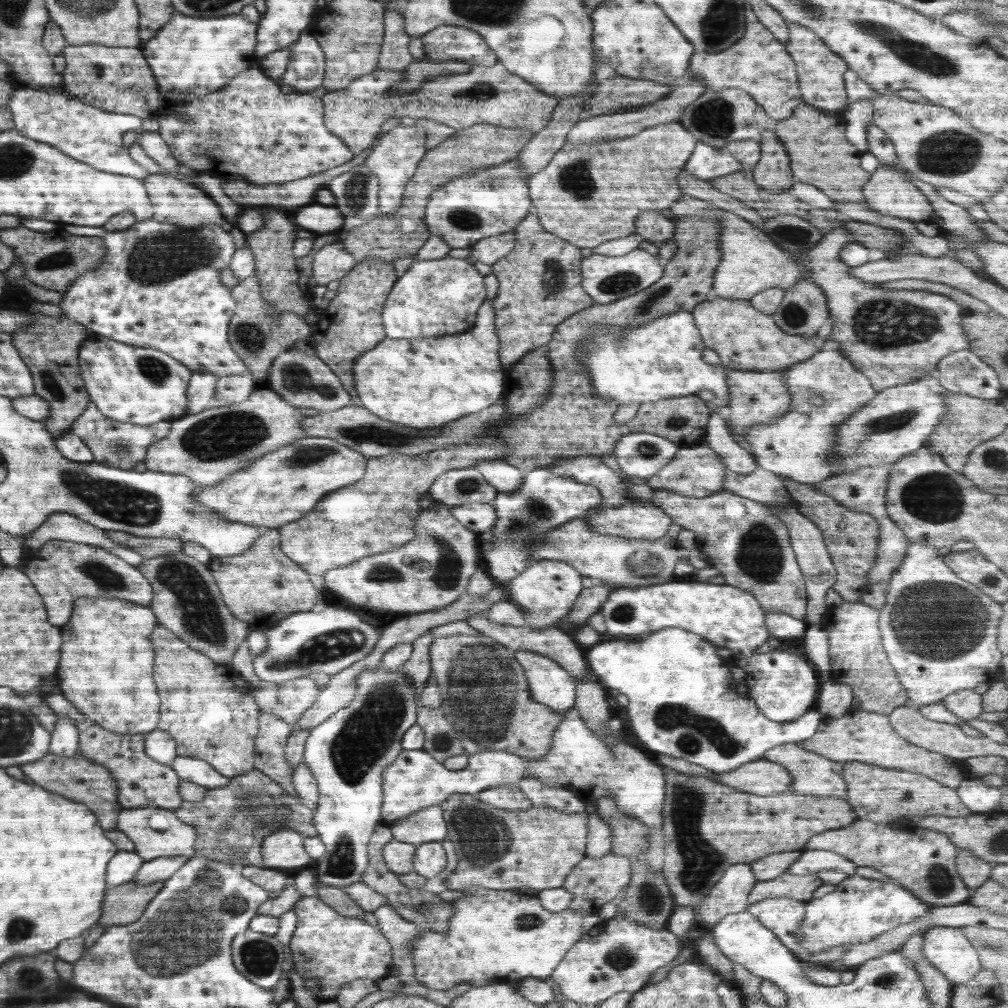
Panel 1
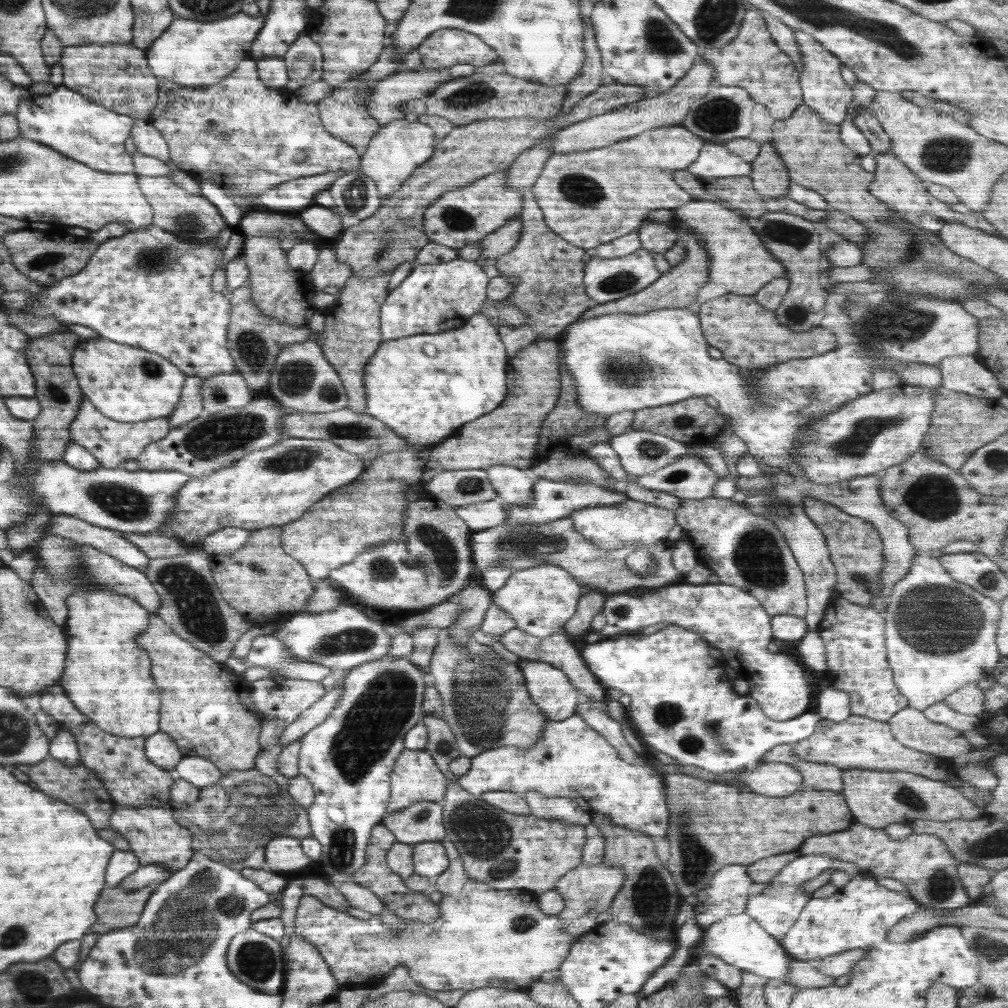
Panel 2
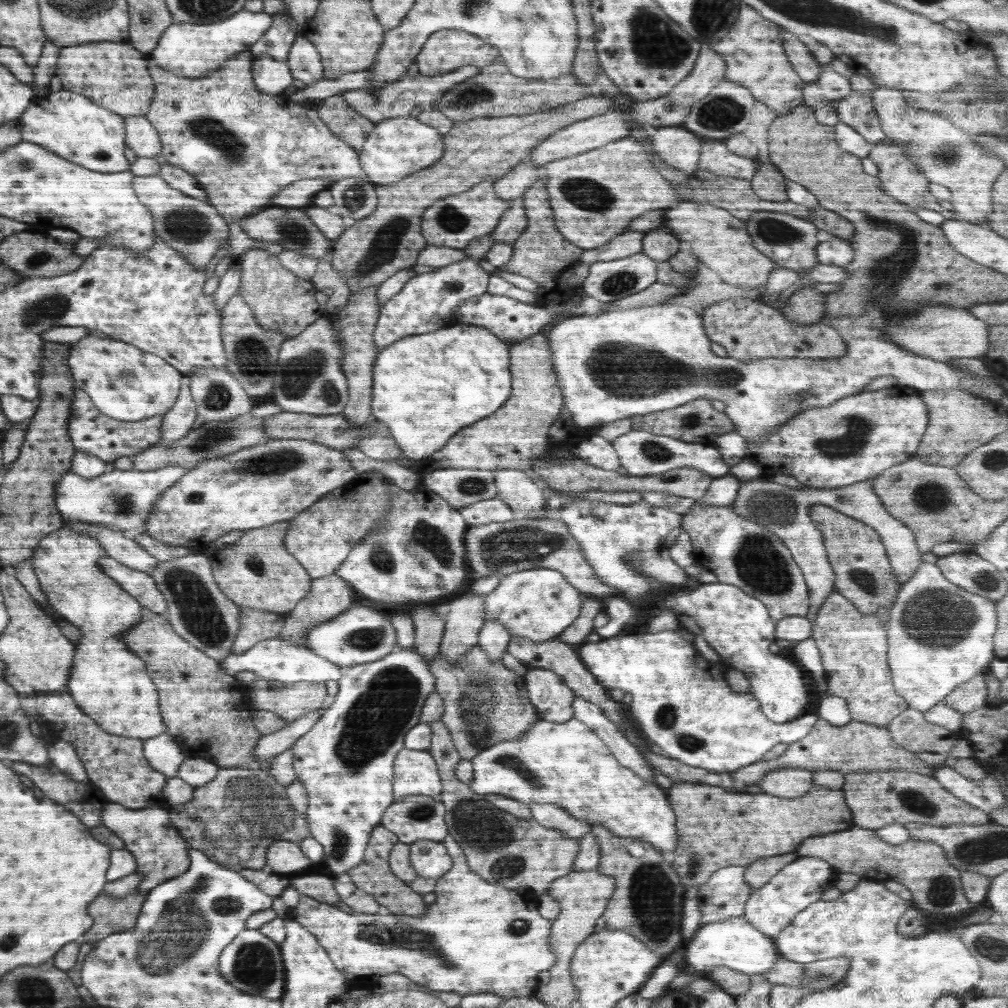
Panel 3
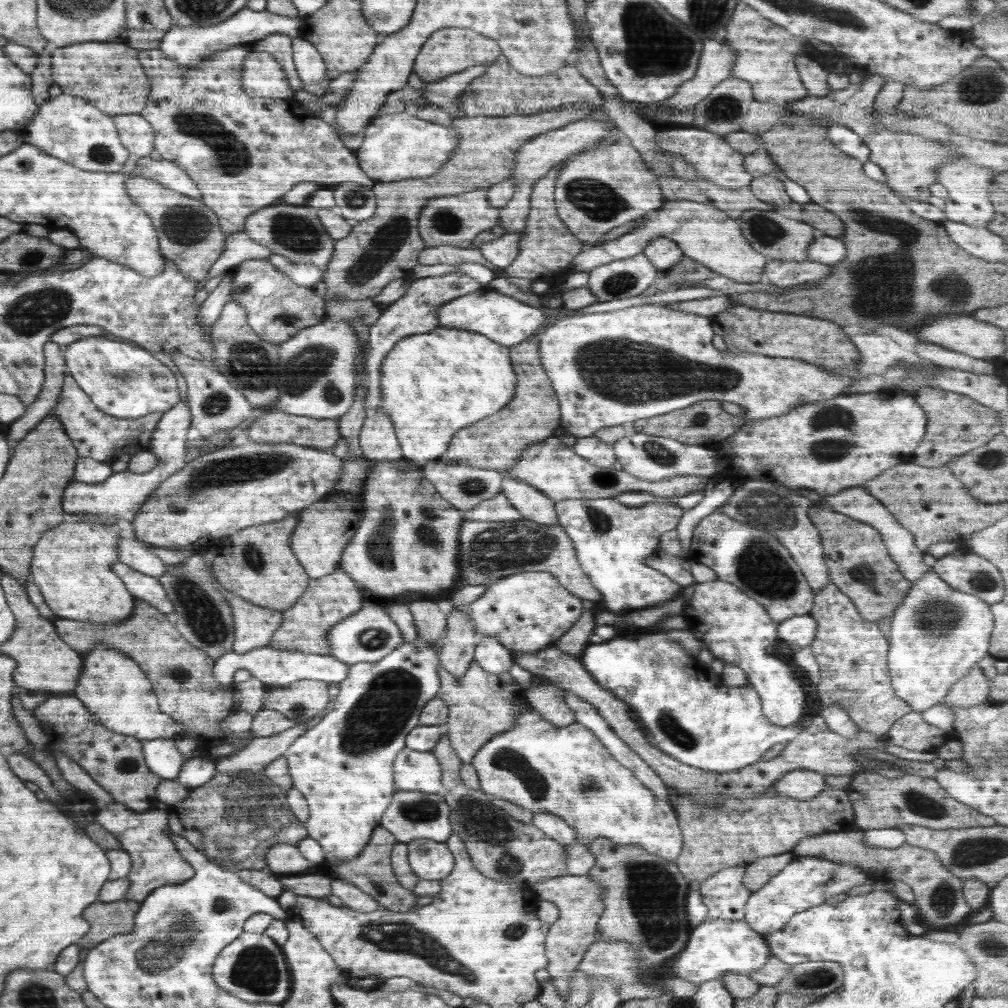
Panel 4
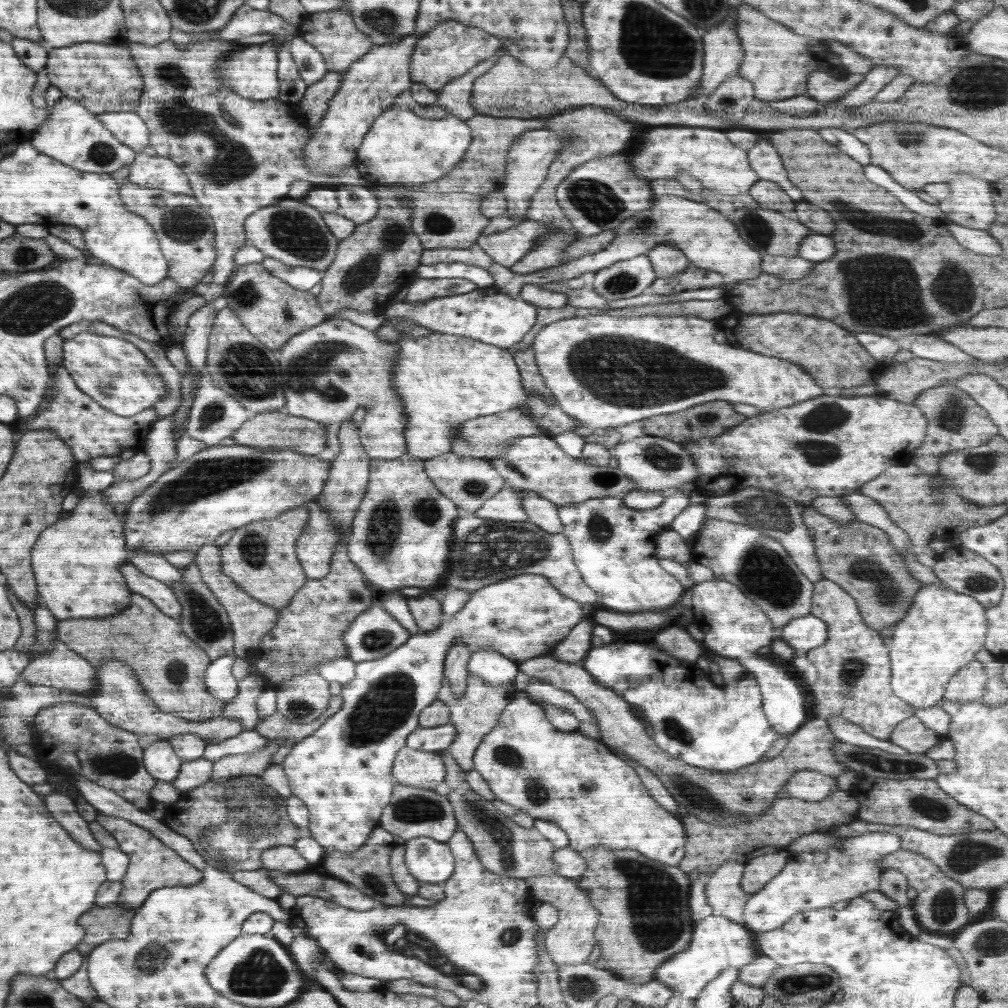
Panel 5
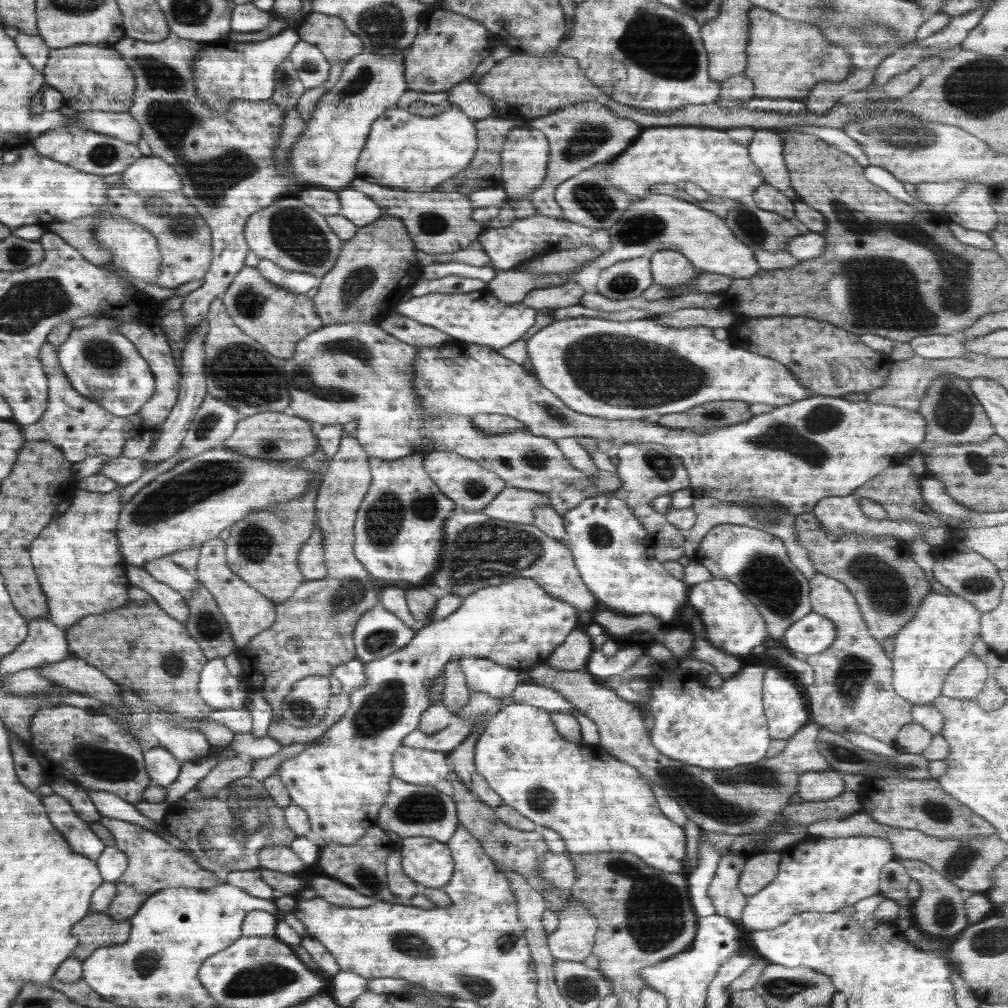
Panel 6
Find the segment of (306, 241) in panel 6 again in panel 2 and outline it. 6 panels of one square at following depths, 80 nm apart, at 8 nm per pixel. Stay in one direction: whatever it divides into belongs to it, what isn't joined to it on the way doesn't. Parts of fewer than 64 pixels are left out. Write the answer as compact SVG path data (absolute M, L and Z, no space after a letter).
M259 209L246 212L240 220L237 230L243 236L250 237L276 236L276 238L284 239L296 235L298 239L301 239L298 243L308 241L318 250L325 247L326 244L332 243L308 229L300 221L300 216L292 217L285 215L285 212L282 211Z

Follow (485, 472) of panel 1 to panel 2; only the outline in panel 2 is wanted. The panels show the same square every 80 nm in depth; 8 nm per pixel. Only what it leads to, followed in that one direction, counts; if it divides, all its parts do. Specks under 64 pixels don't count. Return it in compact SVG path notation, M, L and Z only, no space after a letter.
M497 464L485 468L485 471L503 504L527 505L531 501L534 475L530 470L516 470L512 465Z

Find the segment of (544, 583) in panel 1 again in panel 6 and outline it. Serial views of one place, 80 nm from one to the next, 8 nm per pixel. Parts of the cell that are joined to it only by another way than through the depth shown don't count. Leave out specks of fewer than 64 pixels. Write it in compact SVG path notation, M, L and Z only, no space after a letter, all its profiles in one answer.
M512 579L469 594L450 616L418 627L416 636L402 650L374 662L364 663L365 681L359 689L349 692L350 710L317 738L313 745L280 763L276 770L291 800L307 812L312 837L320 843L354 844L366 830L377 825L380 809L389 795L393 754L403 744L404 737L417 729L420 717L430 707L428 694L431 686L448 660L465 655L482 657L516 672L527 672L536 664L544 664L570 635L570 631L578 626L576 613L577 610L569 602L549 595L534 579Z

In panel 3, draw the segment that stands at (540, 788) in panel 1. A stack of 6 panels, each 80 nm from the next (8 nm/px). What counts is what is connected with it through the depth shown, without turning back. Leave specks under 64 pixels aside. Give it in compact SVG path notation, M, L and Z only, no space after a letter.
M532 803L529 806L534 819L547 829L557 830L569 839L582 838L591 828L581 820L574 818L566 809L552 803Z

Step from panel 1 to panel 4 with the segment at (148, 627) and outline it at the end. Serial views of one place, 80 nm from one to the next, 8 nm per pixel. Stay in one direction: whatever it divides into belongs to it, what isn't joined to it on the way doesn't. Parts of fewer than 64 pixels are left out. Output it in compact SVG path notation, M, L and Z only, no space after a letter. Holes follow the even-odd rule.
M91 514L67 518L54 529L47 530L33 549L31 577L39 586L43 599L54 610L57 618L109 624L109 622L127 620L135 612L136 599L112 569L112 565L120 561L117 553L119 549L117 542L122 539L119 529L116 524L104 525L102 519L104 519L103 516ZM96 646L88 656L82 655L82 658L85 664L82 676L78 677L77 686L71 693L97 717L102 726L141 741L162 737L175 738L186 732L183 724L160 710L153 684L142 672L141 667L126 654L106 646Z

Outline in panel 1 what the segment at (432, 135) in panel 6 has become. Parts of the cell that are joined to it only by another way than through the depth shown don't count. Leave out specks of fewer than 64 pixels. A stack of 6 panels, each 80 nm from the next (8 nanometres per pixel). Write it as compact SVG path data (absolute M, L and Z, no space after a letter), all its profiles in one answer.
M401 124L398 128L385 132L378 145L366 158L366 162L364 162L366 168L374 170L374 176L378 176L379 215L393 214L402 205L406 184L413 178L418 164L428 152L425 147L425 140L425 130L416 125L405 126Z

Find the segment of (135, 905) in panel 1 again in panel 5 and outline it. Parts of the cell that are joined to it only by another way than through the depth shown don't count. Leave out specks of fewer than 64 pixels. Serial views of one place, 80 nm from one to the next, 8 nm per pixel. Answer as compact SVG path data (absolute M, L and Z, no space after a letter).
M110 903L86 912L80 919L80 926L85 930L84 940L76 946L77 951L86 957L103 942L126 938L130 934L135 911Z

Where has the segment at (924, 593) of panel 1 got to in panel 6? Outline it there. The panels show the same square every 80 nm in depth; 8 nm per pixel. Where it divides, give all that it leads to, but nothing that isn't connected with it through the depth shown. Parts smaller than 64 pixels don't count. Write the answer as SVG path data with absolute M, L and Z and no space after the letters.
M930 591L920 603L916 614L894 636L892 648L893 682L897 696L914 705L932 705L941 696L941 690L948 673L962 658L972 653L973 645L981 637L981 612L974 603L950 592L948 595Z

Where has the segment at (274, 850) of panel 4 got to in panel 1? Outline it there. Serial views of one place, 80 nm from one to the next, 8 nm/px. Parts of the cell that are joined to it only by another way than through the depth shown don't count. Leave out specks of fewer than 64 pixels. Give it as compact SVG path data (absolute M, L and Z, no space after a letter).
M292 829L271 832L261 844L260 866L279 870L302 870L302 866L307 866L312 860L303 843L305 837Z

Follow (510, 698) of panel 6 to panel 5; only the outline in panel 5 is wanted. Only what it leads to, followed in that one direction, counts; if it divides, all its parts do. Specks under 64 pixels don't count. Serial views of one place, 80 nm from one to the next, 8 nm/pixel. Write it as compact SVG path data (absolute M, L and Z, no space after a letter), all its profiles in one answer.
M530 678L526 689L522 690L522 692L534 704L540 706L546 706L546 704L548 706L556 706L560 710L570 712L580 722L590 722L590 724L597 725L596 717L590 714L590 711L582 702L578 702L574 696L565 690Z

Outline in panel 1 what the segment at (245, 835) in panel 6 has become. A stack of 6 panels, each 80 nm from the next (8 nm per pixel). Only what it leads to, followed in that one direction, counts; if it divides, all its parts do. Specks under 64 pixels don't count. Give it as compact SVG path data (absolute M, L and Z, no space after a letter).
M253 769L230 780L223 788L209 789L200 801L183 801L176 811L184 824L196 829L197 854L240 869L260 866L262 841L278 829L292 829L306 837L318 836L313 821L314 807L301 802L298 796L290 796L262 772Z

